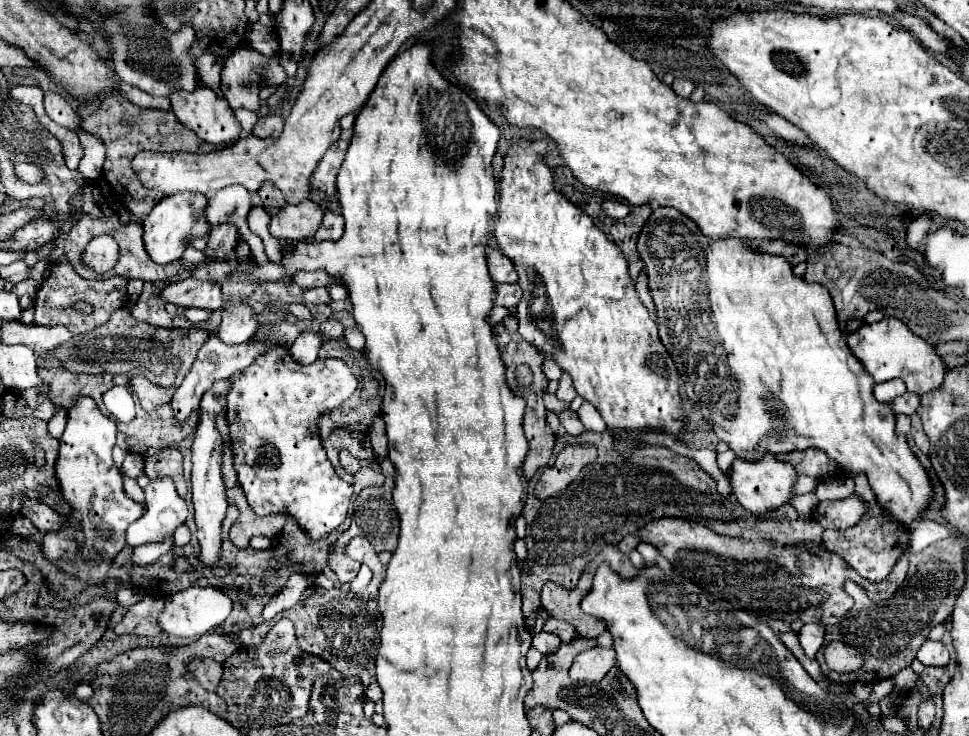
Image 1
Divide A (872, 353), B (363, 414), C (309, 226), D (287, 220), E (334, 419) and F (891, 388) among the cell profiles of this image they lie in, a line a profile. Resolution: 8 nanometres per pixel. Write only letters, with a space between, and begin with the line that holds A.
A
B E
C D
F

